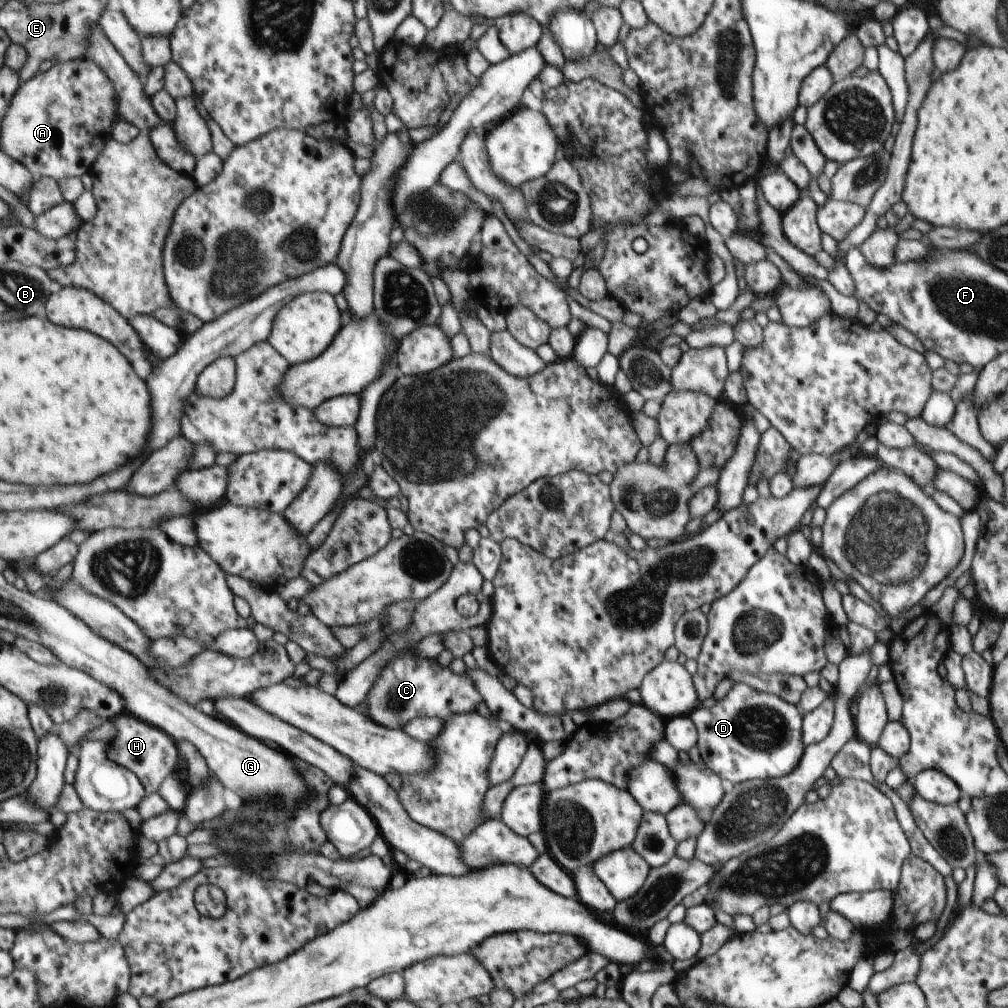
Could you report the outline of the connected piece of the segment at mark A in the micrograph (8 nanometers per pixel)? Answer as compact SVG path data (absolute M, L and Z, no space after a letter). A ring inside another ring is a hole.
M90 57L74 61L60 61L48 72L40 72L30 81L24 81L11 103L3 125L2 149L22 162L36 180L51 177L59 182L66 178L92 174L108 141L113 137L116 122L120 119L120 98L115 83L102 64Z

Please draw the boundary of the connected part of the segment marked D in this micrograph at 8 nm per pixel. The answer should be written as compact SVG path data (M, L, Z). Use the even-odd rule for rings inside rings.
M735 683L730 691L715 706L698 708L690 717L697 729L697 746L700 751L701 765L717 773L733 785L745 783L753 779L770 779L787 776L797 768L805 753L802 738L803 718L796 705L781 700L773 693L766 693L751 688L743 683Z

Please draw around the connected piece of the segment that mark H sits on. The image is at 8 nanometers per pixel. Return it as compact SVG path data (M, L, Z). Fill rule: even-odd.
M128 711L116 716L113 722L118 734L113 741L108 741L109 758L136 772L149 794L159 793L180 762L181 752L178 742L169 733L141 720L140 717L136 717Z

